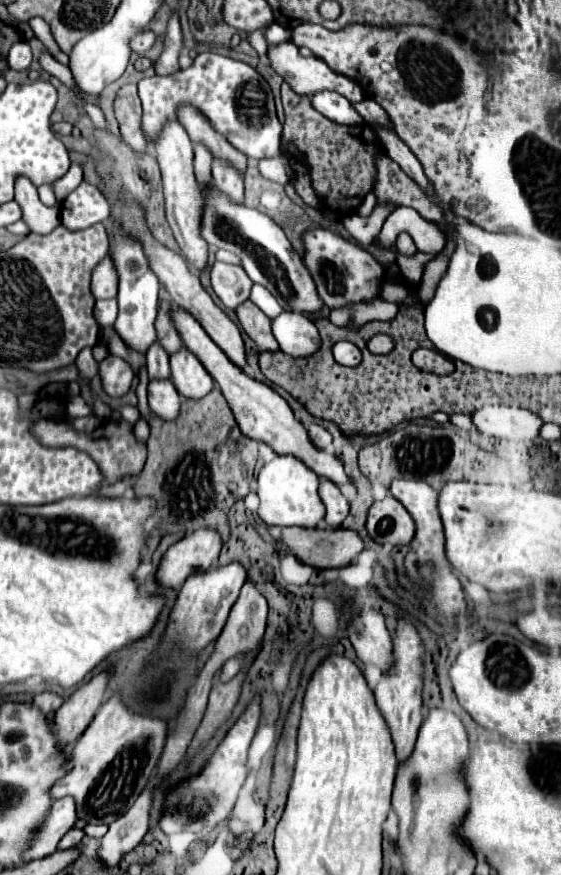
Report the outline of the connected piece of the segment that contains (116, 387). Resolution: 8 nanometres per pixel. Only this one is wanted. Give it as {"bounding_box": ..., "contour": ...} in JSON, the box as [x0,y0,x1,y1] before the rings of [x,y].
{"bounding_box":[99,354,133,396],"contour":[[[109,354],[103,362],[99,362],[99,374],[103,380],[103,388],[109,396],[123,396],[133,380],[133,368],[123,358],[115,358]]]}

